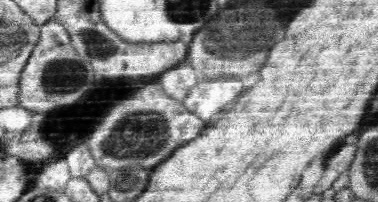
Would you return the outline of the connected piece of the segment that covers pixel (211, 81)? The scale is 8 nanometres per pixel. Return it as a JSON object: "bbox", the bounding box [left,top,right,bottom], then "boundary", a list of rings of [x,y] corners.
{"bbox":[186,76,244,120],"boundary":[[[222,76],[222,78],[204,78],[200,80],[190,92],[186,92],[186,108],[204,120],[210,120],[222,106],[234,100],[244,88],[244,82],[236,76]]]}

